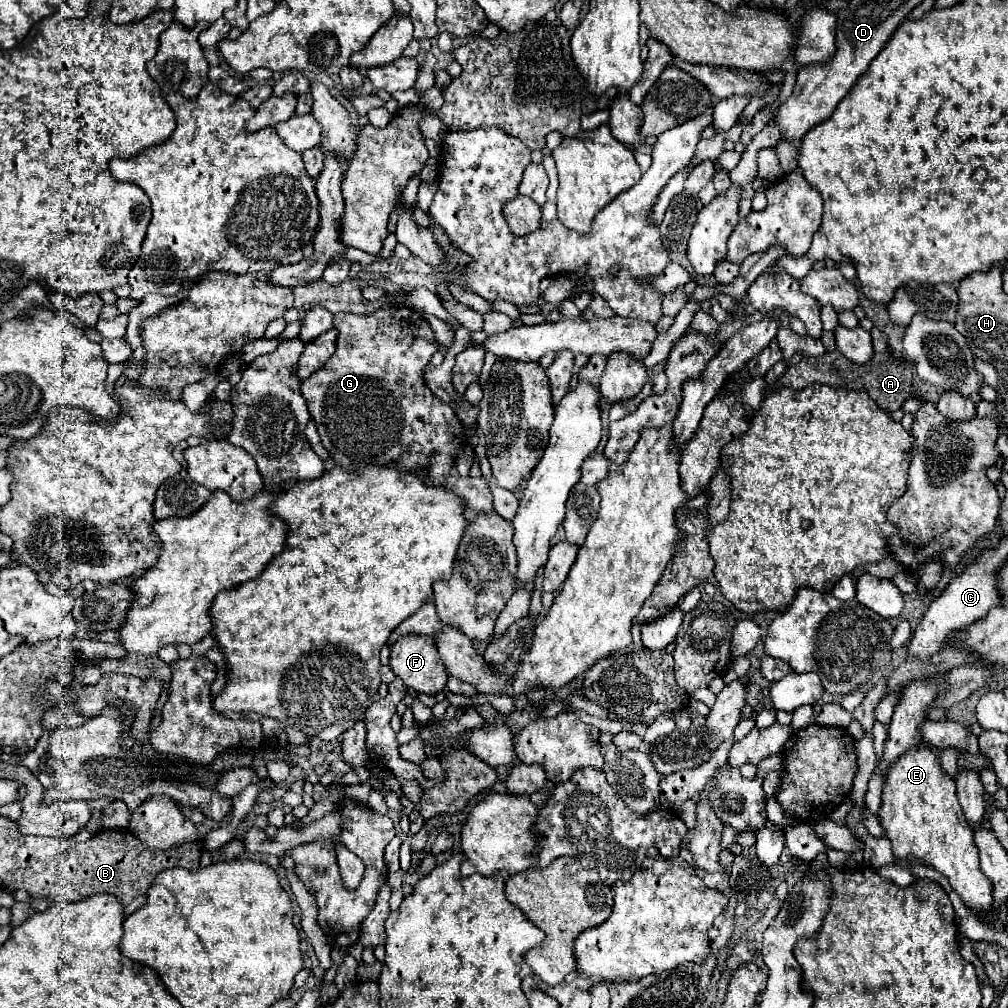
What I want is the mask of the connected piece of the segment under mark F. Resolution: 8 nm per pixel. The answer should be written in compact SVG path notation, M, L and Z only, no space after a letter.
M403 636L391 646L391 670L405 686L437 696L447 684L447 670L431 636Z

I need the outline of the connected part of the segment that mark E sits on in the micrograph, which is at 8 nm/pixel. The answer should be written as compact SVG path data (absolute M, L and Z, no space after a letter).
M929 746L911 748L911 752L905 752L895 764L891 764L883 782L877 818L885 836L893 844L893 854L897 858L921 858L931 868L945 874L953 890L979 916L993 906L991 880L987 880L979 868L973 830L963 818L955 780L943 772L937 754L933 754Z

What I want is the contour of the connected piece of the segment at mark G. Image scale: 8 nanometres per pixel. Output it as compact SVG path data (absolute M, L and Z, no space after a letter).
M385 304L369 316L341 312L335 316L335 328L339 330L335 354L321 370L313 372L313 376L301 384L309 414L333 462L349 472L371 464L393 466L399 472L419 474L425 484L445 486L449 470L459 450L465 446L465 432L453 408L443 404L423 382L423 368L437 352L435 336L427 320L407 306Z

